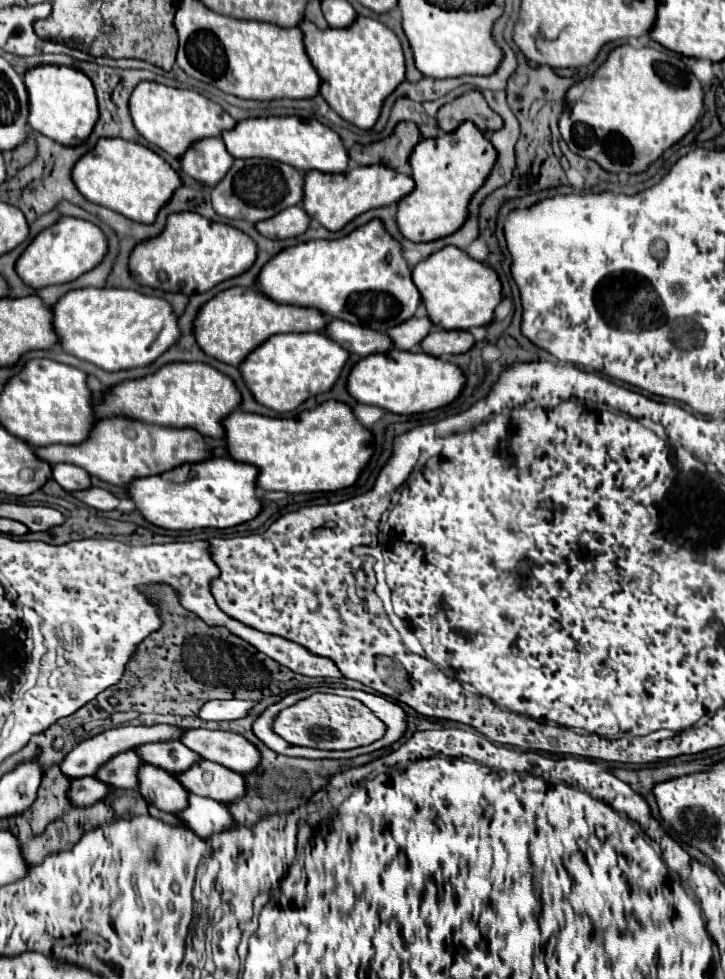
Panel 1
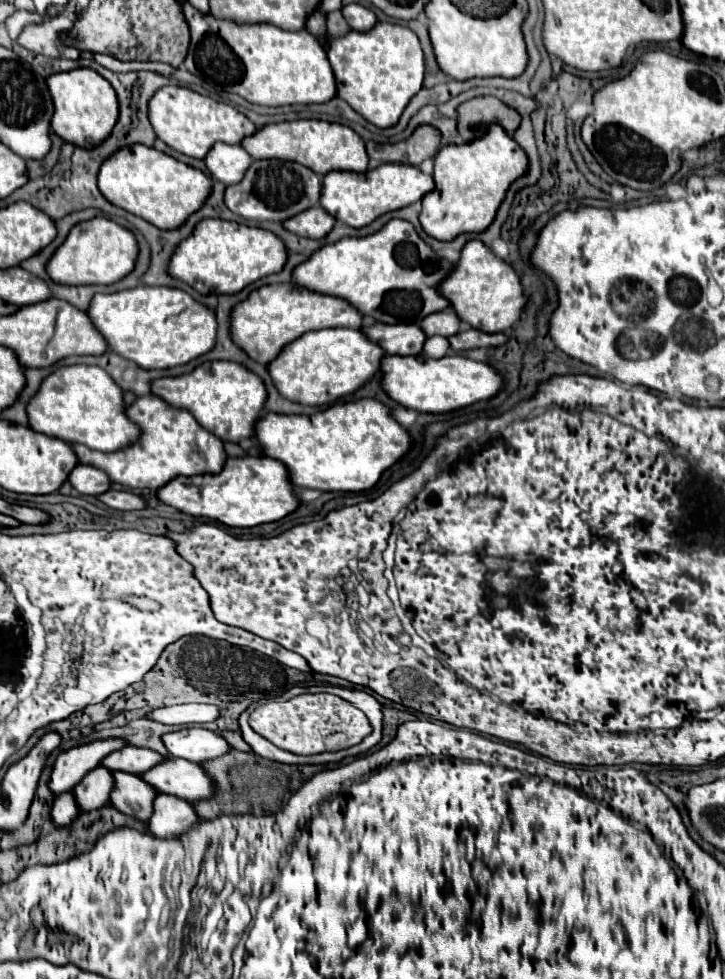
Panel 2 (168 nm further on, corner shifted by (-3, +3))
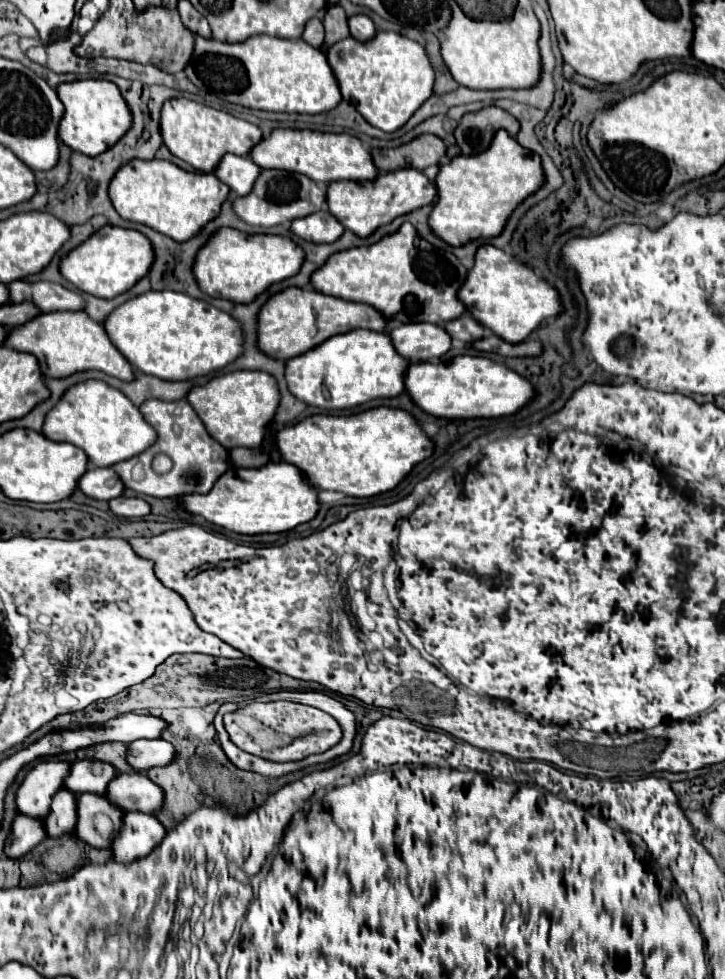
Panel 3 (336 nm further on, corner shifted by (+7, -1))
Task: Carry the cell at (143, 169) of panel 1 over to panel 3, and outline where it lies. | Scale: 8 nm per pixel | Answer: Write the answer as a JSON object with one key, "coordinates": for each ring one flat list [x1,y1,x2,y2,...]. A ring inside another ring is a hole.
{"coordinates":[[138,160,122,164,108,184,108,196,116,212,124,220,144,224,178,242,192,238,202,226,218,216,220,204,226,200,230,188,214,174,188,172,166,160]]}

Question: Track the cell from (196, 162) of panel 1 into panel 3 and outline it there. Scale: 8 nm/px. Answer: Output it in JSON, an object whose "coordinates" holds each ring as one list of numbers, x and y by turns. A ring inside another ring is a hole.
{"coordinates":[[226,154,214,168,214,176,222,180,236,196,242,196,250,192,250,184,254,184,258,170,260,168,248,156]]}

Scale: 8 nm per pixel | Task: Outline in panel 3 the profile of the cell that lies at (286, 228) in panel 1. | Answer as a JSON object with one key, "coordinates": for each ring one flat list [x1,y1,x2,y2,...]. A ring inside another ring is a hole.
{"coordinates":[[326,210,308,214,306,218,298,218,292,222,292,234,300,236,308,242,334,242,342,232,344,226]]}

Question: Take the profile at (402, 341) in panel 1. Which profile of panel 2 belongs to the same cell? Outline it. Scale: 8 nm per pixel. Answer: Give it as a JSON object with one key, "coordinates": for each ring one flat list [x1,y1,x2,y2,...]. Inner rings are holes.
{"coordinates":[[450,308,450,310,442,310,442,312,434,312,430,314,428,318,424,318,420,322,420,326,424,328,424,332,428,336,446,336,450,338,452,334,458,334,460,332,460,326,462,322,456,318,456,312]]}

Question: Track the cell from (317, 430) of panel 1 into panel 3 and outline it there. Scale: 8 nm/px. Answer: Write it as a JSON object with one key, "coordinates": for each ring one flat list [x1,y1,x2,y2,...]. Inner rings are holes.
{"coordinates":[[386,406,370,408,352,416,316,414,294,426,282,428,274,442,280,458,298,466,306,482,314,488,358,498,392,490,414,464,428,458,434,450,430,438,408,412]]}

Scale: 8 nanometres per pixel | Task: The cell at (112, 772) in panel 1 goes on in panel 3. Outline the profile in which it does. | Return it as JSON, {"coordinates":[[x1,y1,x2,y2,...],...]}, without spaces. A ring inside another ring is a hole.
{"coordinates":[[62,788,52,798,52,810,46,816,46,832,48,836,62,836,66,832,72,832,78,822,78,796]]}

